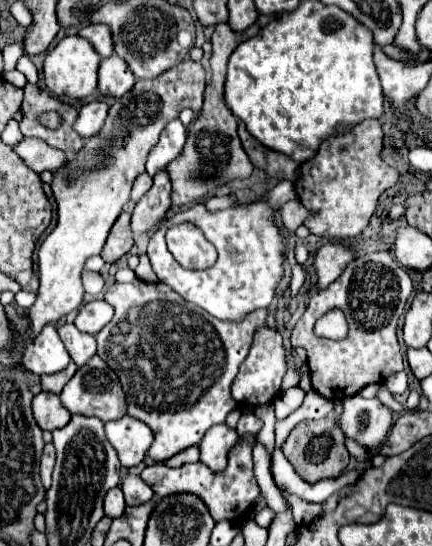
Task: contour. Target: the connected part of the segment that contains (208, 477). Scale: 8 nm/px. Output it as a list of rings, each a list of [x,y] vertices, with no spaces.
[[[252,438],[240,440],[228,454],[228,468],[224,470],[224,474],[214,474],[202,462],[184,464],[180,468],[168,468],[166,464],[152,464],[142,470],[140,478],[156,492],[156,496],[164,498],[176,492],[192,492],[204,500],[214,520],[230,520],[238,524],[252,512],[254,500],[260,494],[258,482],[252,472],[252,448],[254,448]]]

